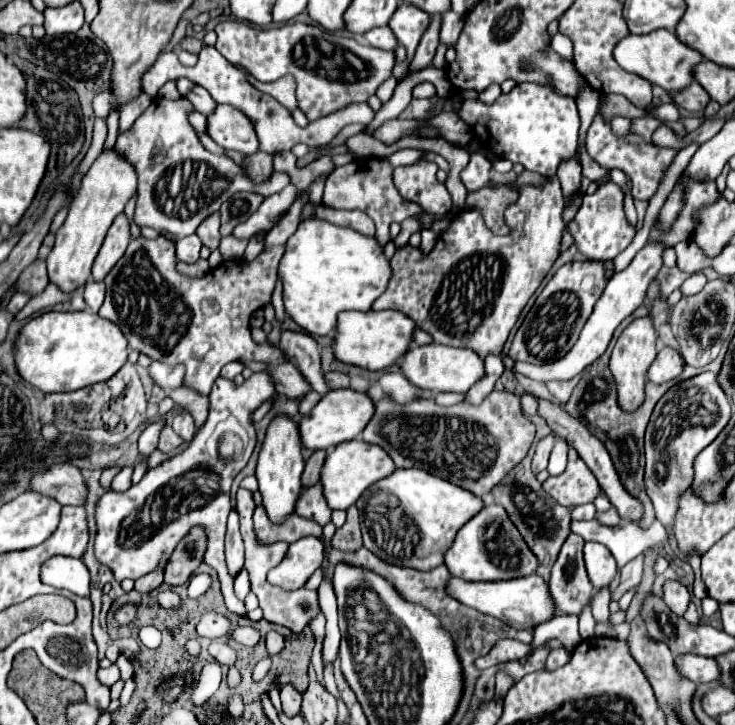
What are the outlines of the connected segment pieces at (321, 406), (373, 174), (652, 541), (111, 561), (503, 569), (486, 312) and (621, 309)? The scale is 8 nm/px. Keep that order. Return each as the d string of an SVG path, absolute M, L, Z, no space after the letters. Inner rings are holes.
M335 389L327 395L323 395L321 401L307 415L299 417L299 421L297 421L303 447L311 449L311 451L319 451L319 449L331 451L343 441L357 439L361 435L361 431L365 429L365 425L369 423L369 419L373 417L373 409L375 407L373 407L371 397L365 393L357 393L353 389Z
M385 159L354 160L347 165L336 167L327 177L323 203L333 209L365 211L375 221L375 227L377 227L375 239L381 247L385 247L385 243L389 241L389 225L391 223L403 223L409 217L417 217L417 221L421 221L421 229L431 229L431 225L441 219L439 215L425 213L417 203L411 203L399 195L397 187L393 185L393 167Z
M597 519L573 521L571 531L583 537L585 541L597 541L605 545L617 559L619 569L637 555L645 553L651 545L661 545L663 541L667 541L665 528L657 519L647 531L643 531L637 523L631 521L623 521L615 527L609 527L601 525Z
M253 373L243 385L235 385L233 381L219 377L209 395L211 405L207 423L197 431L189 447L181 455L175 455L159 467L149 469L137 485L131 485L129 491L109 491L101 497L97 507L95 555L113 571L117 581L123 581L125 577L139 579L151 571L157 571L159 567L165 569L173 549L177 547L177 541L187 537L189 529L203 527L207 535L207 551L203 563L217 571L227 609L237 615L247 613L243 601L239 601L233 593L233 577L227 573L223 539L227 515L231 511L231 481L247 465L255 445L255 439L245 433L245 427L237 427L237 423L241 423L239 417L253 417L253 411L273 393L275 387L269 373ZM223 439L241 439L241 443L235 445L229 455L221 455L219 445ZM185 463L195 463L195 467L185 473Z
M485 505L477 515L473 515L457 533L453 545L445 551L443 561L453 577L461 577L465 581L515 579L531 575L537 569L537 557L529 551L501 505Z
M549 177L541 185L521 185L519 201L515 207L505 210L505 222L511 227L509 235L495 235L487 229L479 209L461 211L445 233L441 233L435 249L429 255L421 255L420 247L409 244L397 248L397 253L389 261L391 279L381 297L373 301L371 309L397 309L405 313L415 325L427 331L435 343L465 347L479 353L481 359L487 355L501 355L503 345L519 319L519 313L537 291L551 265L559 255L559 243L563 235L563 193L557 177Z
M647 243L647 245L635 255L635 259L631 261L631 265L629 265L625 271L615 273L615 275L609 279L609 283L607 283L603 295L599 297L599 301L597 301L597 305L595 305L595 309L593 309L589 321L585 323L585 327L583 327L583 331L581 331L577 343L573 345L573 349L571 349L565 357L561 357L561 359L557 359L557 361L553 361L553 363L547 363L547 365L515 363L515 371L521 373L521 375L525 375L525 377L531 377L531 379L535 379L535 381L543 381L543 383L547 383L547 381L569 381L569 379L573 379L575 375L579 375L585 367L589 367L595 359L599 359L599 357L605 353L605 349L607 349L607 345L609 345L609 341L611 341L615 329L619 327L619 323L621 323L625 317L629 317L629 315L643 303L643 299L645 299L645 295L647 295L649 283L655 279L657 271L663 267L663 259L661 259L663 249L665 249L665 247L659 245L659 243Z

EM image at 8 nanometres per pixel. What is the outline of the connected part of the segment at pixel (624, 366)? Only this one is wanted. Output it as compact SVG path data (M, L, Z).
M649 317L643 319L635 319L619 337L613 353L609 360L609 369L613 373L615 385L617 385L617 405L631 413L635 409L641 407L641 403L645 401L645 375L647 369L651 367L651 363L655 361L657 355L657 335L653 329L653 321Z

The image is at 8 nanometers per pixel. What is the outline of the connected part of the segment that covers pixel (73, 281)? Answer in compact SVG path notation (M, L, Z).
M103 151L81 181L81 189L69 207L65 223L57 231L55 245L47 257L47 275L63 293L83 287L91 277L91 265L111 227L113 219L125 209L137 189L135 169L115 151Z

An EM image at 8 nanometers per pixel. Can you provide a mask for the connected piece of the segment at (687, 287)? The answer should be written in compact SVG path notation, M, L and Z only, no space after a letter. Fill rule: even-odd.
M697 273L697 275L691 275L683 285L681 285L681 295L687 297L687 295L697 295L703 287L705 287L705 277L703 273Z

